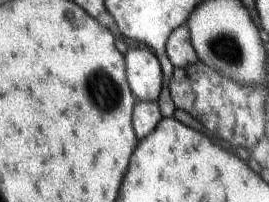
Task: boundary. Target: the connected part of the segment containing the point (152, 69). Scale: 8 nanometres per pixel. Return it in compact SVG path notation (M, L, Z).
M130 48L124 54L126 82L138 102L157 102L162 90L162 69L156 54L147 48Z

